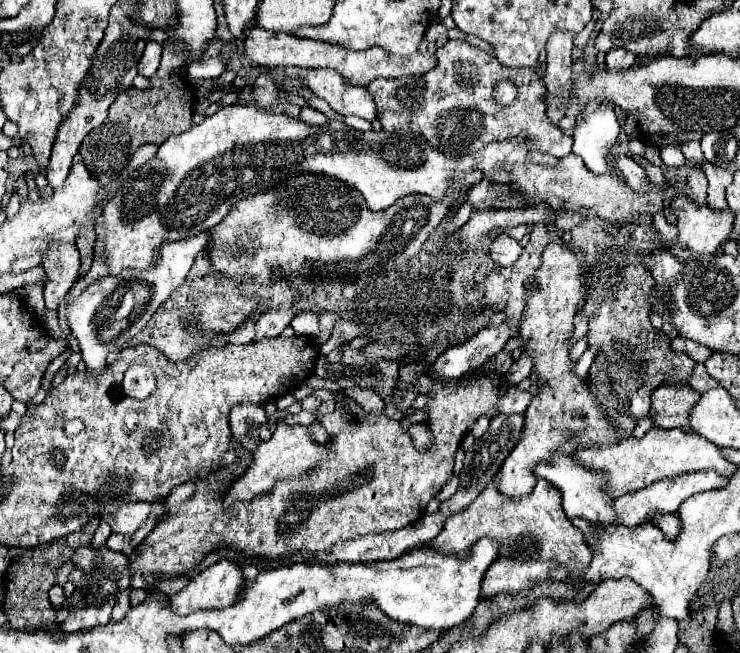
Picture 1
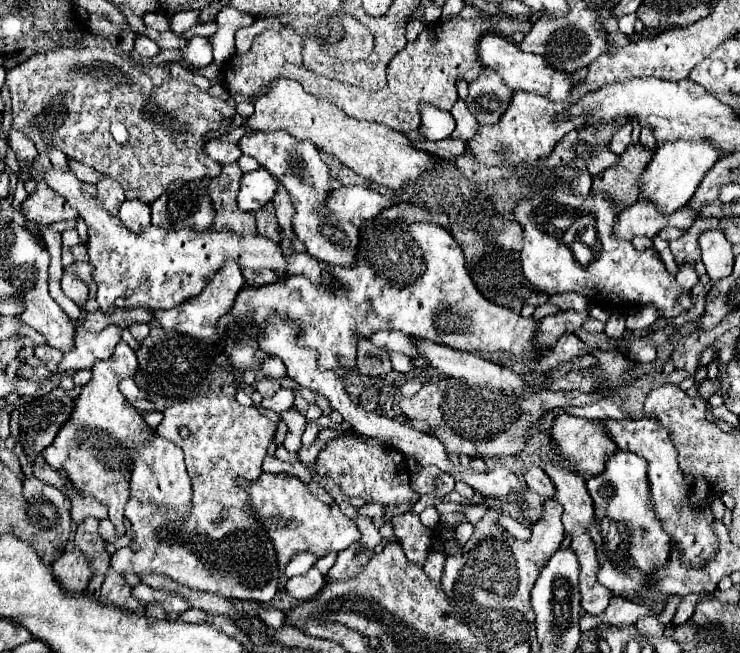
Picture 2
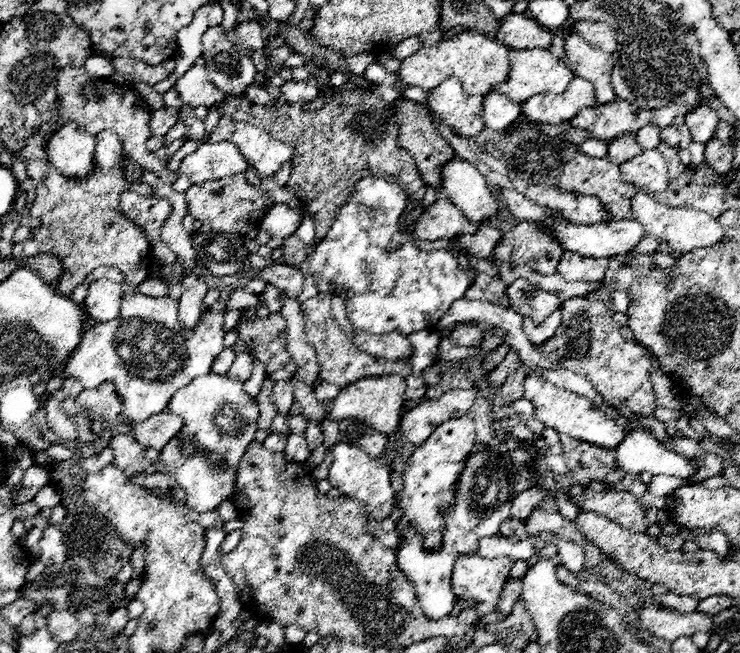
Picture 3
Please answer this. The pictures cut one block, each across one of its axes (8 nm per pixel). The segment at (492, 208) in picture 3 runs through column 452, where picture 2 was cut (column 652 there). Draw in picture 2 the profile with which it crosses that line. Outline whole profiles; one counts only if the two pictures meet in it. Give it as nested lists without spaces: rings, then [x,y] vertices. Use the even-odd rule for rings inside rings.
[[[676,140],[660,146],[638,180],[642,194],[638,196],[638,200],[652,202],[662,214],[672,214],[674,210],[686,206],[686,202],[692,198],[694,190],[702,182],[704,174],[710,170],[710,166],[714,166],[714,162],[718,162],[718,158],[720,152],[712,148],[712,144],[708,144],[706,140]]]

